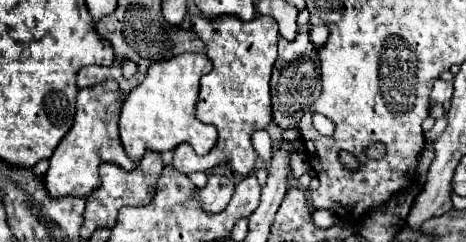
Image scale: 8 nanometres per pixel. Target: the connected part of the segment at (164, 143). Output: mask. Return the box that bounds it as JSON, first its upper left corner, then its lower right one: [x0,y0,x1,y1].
[120,52,218,160]

